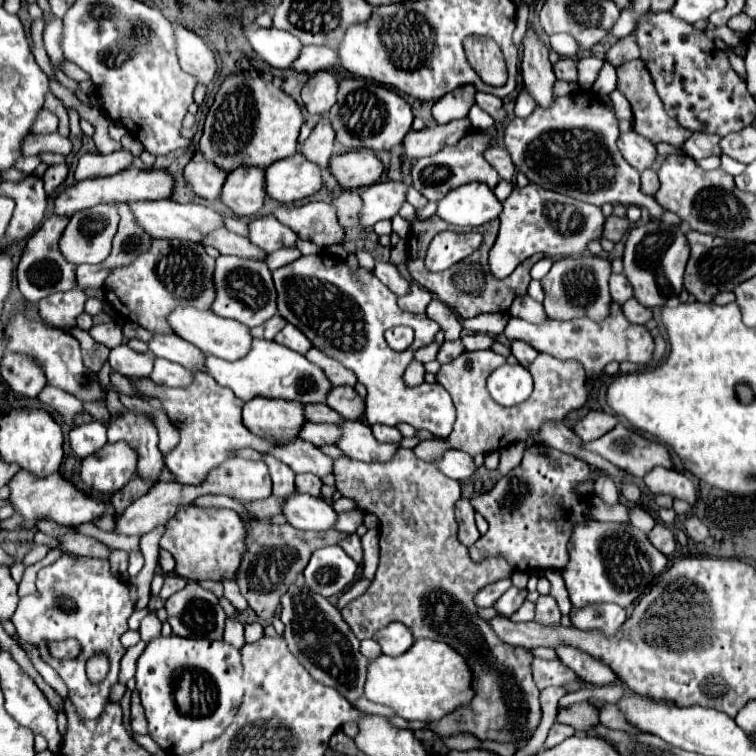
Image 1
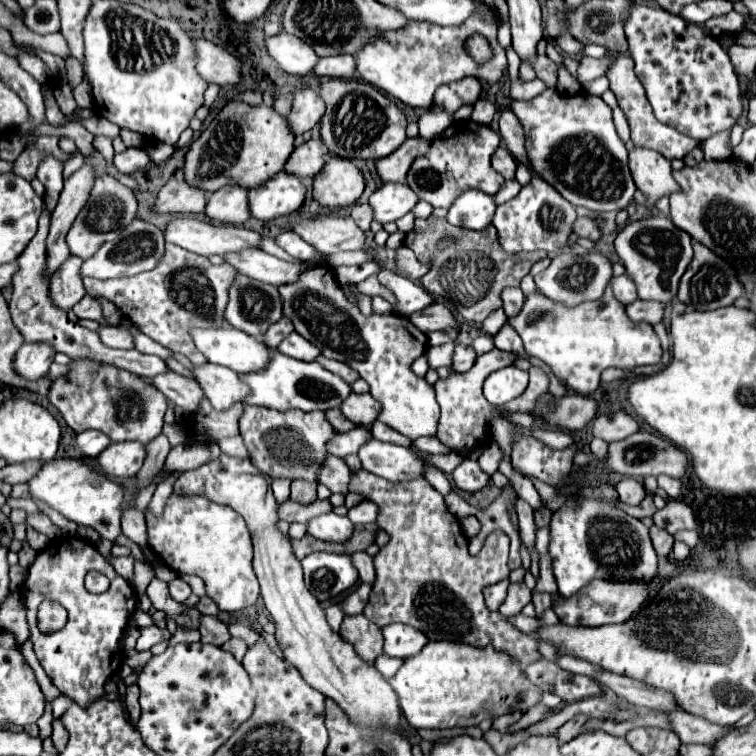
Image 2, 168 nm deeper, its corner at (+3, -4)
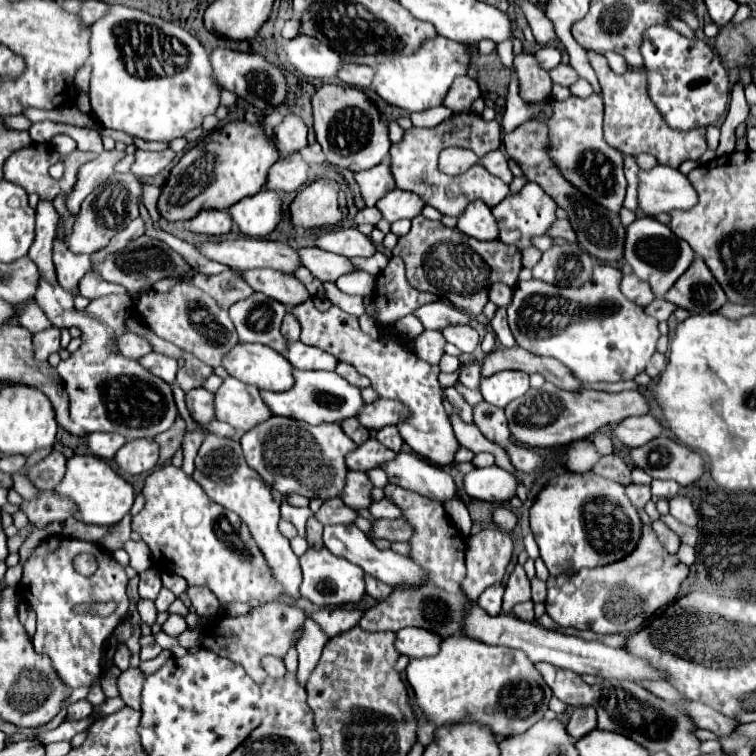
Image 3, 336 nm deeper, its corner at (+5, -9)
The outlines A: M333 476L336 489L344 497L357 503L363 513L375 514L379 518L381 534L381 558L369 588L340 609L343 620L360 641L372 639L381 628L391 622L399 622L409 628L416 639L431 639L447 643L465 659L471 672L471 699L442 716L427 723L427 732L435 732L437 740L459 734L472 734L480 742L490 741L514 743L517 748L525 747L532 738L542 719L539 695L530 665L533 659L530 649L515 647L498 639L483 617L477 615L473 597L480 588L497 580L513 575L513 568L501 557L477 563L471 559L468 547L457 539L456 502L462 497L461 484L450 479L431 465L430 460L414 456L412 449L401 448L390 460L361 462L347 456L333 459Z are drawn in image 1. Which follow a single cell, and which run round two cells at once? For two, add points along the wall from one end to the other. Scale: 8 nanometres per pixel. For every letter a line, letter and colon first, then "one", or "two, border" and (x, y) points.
A: one

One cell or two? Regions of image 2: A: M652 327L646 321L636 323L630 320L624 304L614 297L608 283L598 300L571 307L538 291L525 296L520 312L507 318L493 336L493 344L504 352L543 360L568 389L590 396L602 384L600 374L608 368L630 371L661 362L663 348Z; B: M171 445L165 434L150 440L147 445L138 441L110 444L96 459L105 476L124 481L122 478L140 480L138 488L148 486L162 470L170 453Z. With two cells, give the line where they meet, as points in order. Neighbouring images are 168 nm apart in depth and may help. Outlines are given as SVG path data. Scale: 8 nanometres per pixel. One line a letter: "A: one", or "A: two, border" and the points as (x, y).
A: two, border (507, 320), (521, 339), (526, 355)
B: two, border (146, 445), (146, 454), (135, 478)

